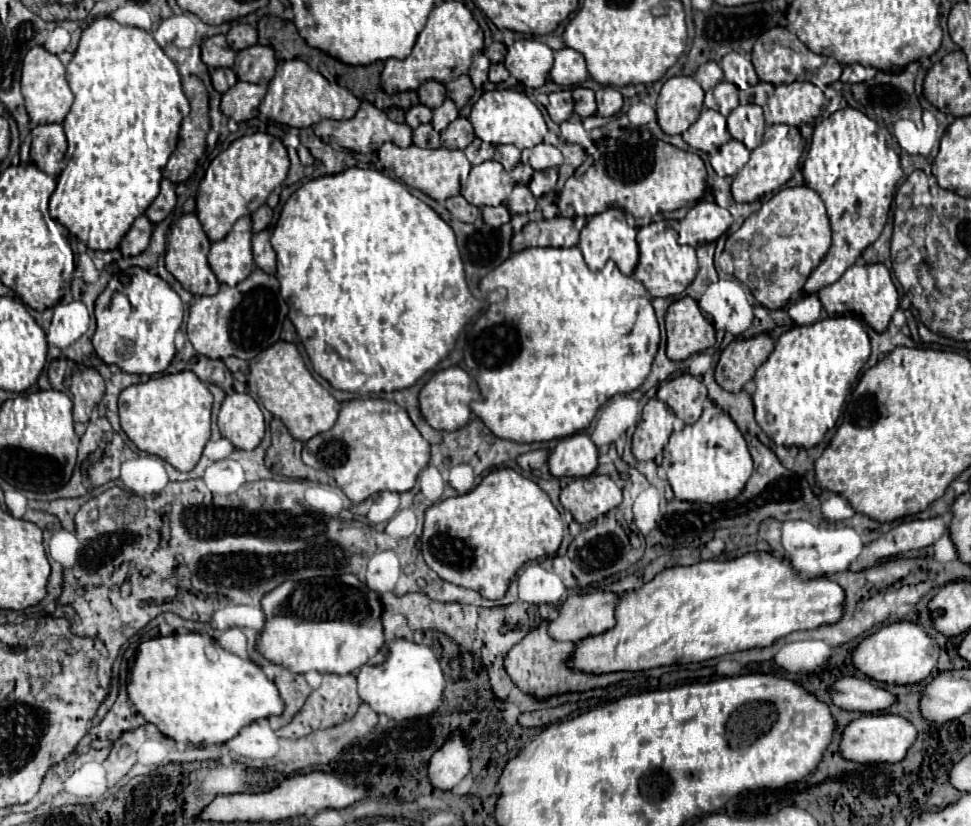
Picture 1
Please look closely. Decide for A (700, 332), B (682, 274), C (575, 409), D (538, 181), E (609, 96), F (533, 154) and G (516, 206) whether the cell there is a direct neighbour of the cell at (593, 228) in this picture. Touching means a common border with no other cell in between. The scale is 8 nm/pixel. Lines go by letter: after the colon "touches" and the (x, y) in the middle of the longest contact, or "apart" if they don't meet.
A: apart
B: touches (637, 250)
C: touches (604, 266)
D: apart
E: apart
F: apart
G: apart

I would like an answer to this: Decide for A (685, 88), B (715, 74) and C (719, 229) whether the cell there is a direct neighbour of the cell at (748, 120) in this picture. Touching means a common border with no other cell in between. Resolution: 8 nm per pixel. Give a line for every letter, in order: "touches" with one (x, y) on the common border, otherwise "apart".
A: apart
B: apart
C: apart

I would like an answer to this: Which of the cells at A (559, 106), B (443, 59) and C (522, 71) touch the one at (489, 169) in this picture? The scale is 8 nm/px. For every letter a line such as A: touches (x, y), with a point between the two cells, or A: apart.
A: apart
B: apart
C: apart

